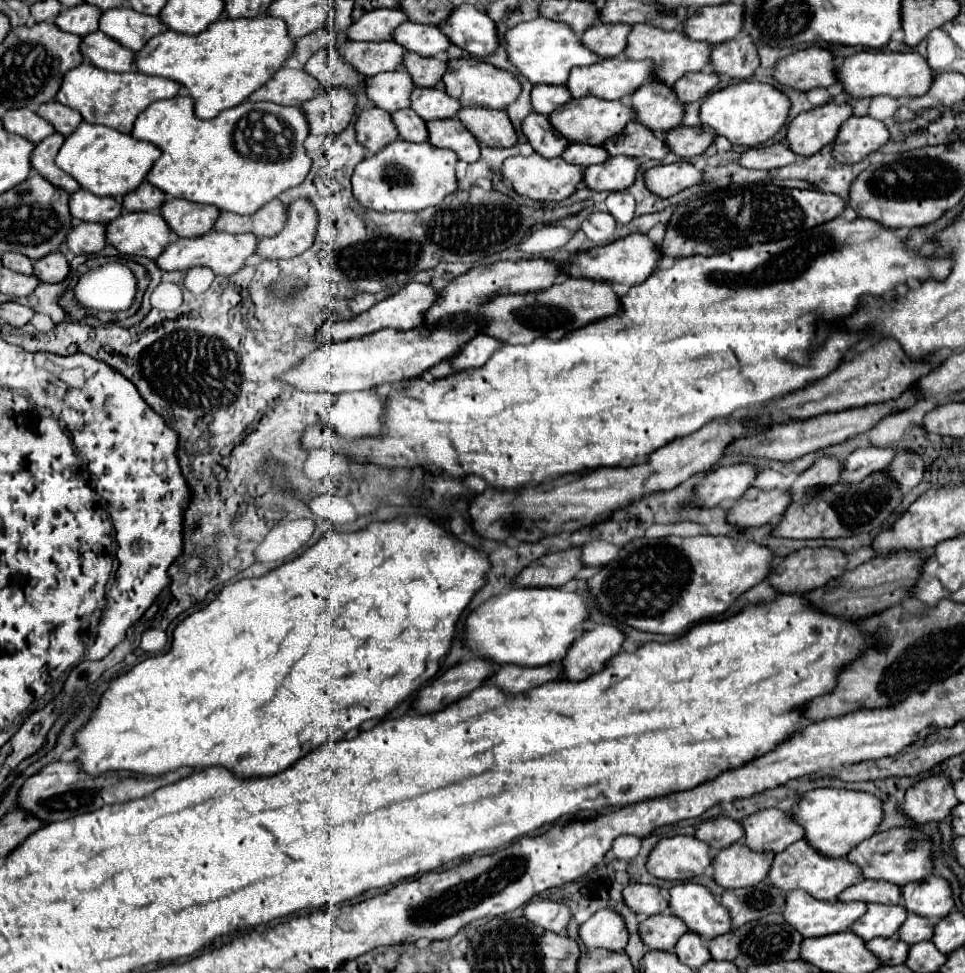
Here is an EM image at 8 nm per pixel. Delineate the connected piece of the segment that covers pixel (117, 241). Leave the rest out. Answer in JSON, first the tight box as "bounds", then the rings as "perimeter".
{"bounds":[107,211,175,259],"perimeter":[[[125,211],[107,223],[107,239],[125,255],[143,255],[157,259],[161,251],[175,239],[159,213]]]}

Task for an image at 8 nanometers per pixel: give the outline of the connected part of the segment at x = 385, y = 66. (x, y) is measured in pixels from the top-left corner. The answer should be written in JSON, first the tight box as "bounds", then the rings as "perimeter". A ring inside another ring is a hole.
{"bounds":[337,41,407,77],"perimeter":[[[347,41],[345,45],[337,47],[337,53],[359,73],[371,77],[383,71],[397,71],[407,51],[393,41],[385,41],[385,43]]]}

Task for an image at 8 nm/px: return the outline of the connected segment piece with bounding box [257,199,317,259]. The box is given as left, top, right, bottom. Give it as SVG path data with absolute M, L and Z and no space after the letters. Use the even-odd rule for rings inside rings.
M297 199L289 205L289 219L281 233L265 237L257 245L263 259L285 259L307 251L317 235L317 207L309 199Z

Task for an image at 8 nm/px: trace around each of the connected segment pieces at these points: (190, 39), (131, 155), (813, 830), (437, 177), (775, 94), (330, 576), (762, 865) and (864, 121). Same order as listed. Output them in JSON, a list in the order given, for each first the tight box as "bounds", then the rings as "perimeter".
[{"bounds":[135,15,295,119],"perimeter":[[[265,15],[257,19],[219,19],[213,25],[209,25],[199,35],[185,35],[177,33],[173,29],[167,29],[165,33],[153,37],[137,55],[135,55],[135,67],[141,73],[167,77],[177,83],[181,83],[185,89],[189,89],[189,95],[195,99],[195,115],[201,119],[213,119],[221,111],[237,107],[239,103],[247,101],[253,91],[265,85],[283,65],[285,61],[295,53],[295,39],[289,41],[289,31],[285,27],[283,19]]]},{"bounds":[55,121,161,199],"perimeter":[[[83,121],[77,131],[65,139],[55,163],[65,173],[75,177],[83,189],[95,195],[109,195],[121,199],[127,193],[135,191],[147,179],[147,173],[159,157],[161,149],[157,149],[157,145],[149,141],[141,141],[133,135],[125,135],[121,131]]]},{"bounds":[793,787,883,857],"perimeter":[[[821,787],[803,795],[797,809],[793,809],[793,817],[805,827],[805,839],[817,851],[829,857],[845,857],[853,847],[857,847],[857,843],[877,833],[883,819],[883,807],[881,799],[865,791]]]},{"bounds":[351,139,457,211],"perimeter":[[[397,139],[355,167],[351,177],[353,195],[363,207],[375,211],[421,211],[441,203],[449,193],[457,191],[457,161],[453,151],[433,147],[429,141],[405,143],[403,139]]]},{"bounds":[701,81,791,147],"perimeter":[[[739,81],[735,85],[711,93],[703,101],[701,123],[705,127],[711,127],[717,135],[727,137],[733,145],[757,147],[779,133],[779,129],[787,121],[789,109],[791,101],[781,89],[759,81]]]},{"bounds":[75,517,489,779],"perimeter":[[[399,517],[389,523],[371,523],[367,529],[357,533],[329,531],[303,555],[283,563],[275,571],[257,579],[241,579],[223,587],[207,607],[191,613],[175,627],[173,643],[167,653],[147,657],[131,671],[111,681],[99,705],[93,709],[91,719],[79,731],[75,731],[75,747],[79,751],[75,761],[79,771],[93,777],[113,769],[131,769],[141,775],[161,775],[179,767],[225,767],[235,771],[239,765],[241,779],[275,775],[281,769],[291,767],[297,759],[305,757],[321,743],[339,741],[351,729],[357,729],[363,721],[383,717],[397,703],[417,691],[425,681],[429,681],[437,673],[439,661],[451,647],[455,623],[461,611],[469,605],[475,591],[483,587],[487,571],[489,559],[485,553],[479,553],[455,537],[449,537],[439,525],[425,517]]]},{"bounds":[713,841,773,889],"perimeter":[[[737,841],[727,849],[721,849],[713,857],[715,881],[725,889],[739,889],[757,885],[769,875],[769,867],[773,865],[773,851],[749,851],[745,843]]]},{"bounds":[833,115,891,165],"perimeter":[[[869,115],[851,117],[839,129],[839,135],[833,143],[833,157],[839,163],[853,165],[877,151],[889,139],[891,135],[883,121]]]}]

